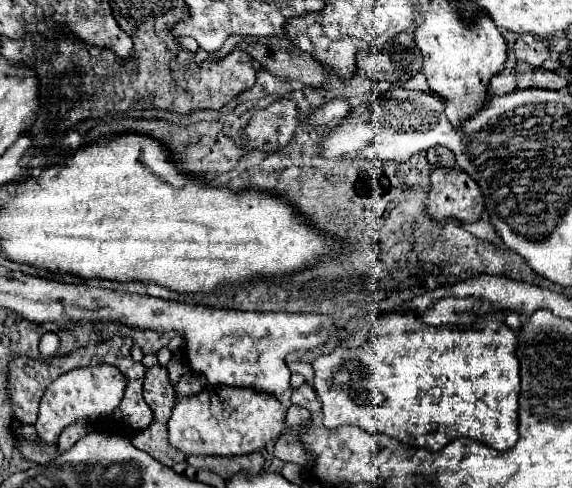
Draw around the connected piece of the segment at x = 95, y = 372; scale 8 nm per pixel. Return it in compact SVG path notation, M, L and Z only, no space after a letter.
M109 365L81 367L61 375L57 383L53 383L53 389L49 387L41 397L39 437L45 439L47 443L55 443L59 439L59 433L67 425L81 419L97 419L99 415L111 413L121 403L123 391L125 391L125 377L121 375L119 369L113 369Z

